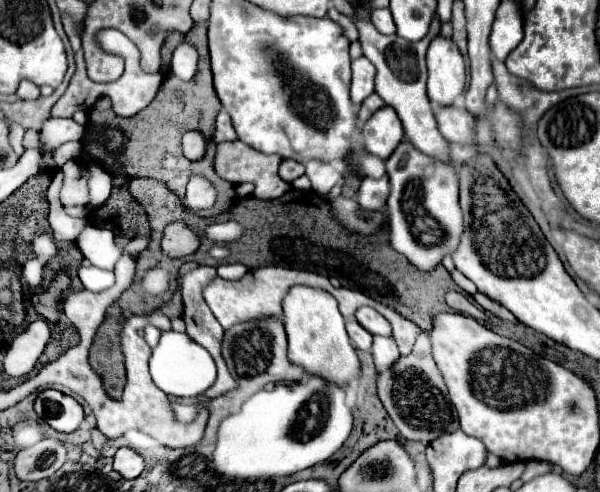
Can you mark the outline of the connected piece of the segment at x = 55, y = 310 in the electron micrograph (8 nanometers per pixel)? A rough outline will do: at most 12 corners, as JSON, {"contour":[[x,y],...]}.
{"contour":[[59,272],[31,304],[47,322],[59,322],[59,302],[69,290]]}

